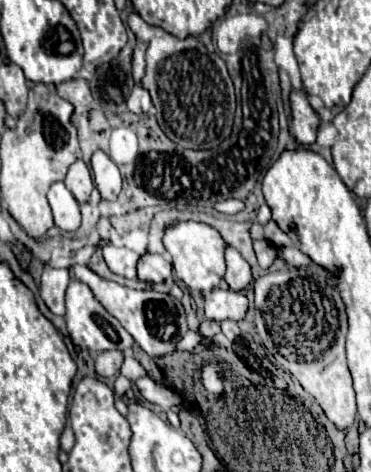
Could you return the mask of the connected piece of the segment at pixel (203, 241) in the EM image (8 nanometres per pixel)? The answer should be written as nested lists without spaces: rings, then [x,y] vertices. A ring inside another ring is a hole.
[[[180,222],[166,230],[164,234],[164,246],[170,254],[172,266],[176,270],[176,276],[190,288],[200,292],[210,292],[218,288],[220,280],[224,278],[224,240],[222,236],[208,224],[200,222]]]

